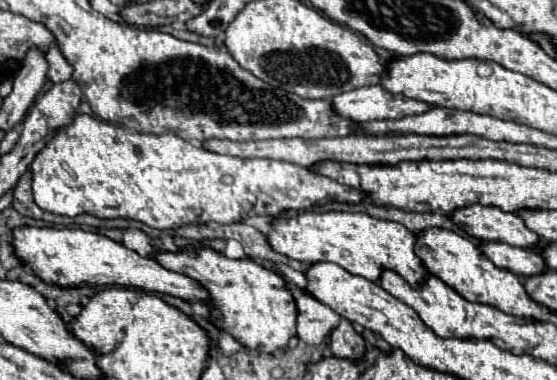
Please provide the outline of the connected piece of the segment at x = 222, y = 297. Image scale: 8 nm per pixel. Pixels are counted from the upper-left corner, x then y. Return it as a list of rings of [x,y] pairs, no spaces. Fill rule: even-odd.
[[[201,248],[197,256],[189,256],[185,250],[181,252],[159,252],[155,256],[155,260],[165,266],[167,270],[185,274],[193,280],[197,280],[201,286],[207,288],[209,292],[209,300],[215,308],[219,308],[223,312],[223,330],[229,332],[241,346],[255,350],[255,352],[269,352],[275,354],[277,350],[287,350],[287,344],[293,336],[297,336],[297,304],[291,292],[291,286],[285,282],[283,276],[263,268],[261,264],[257,264],[251,258],[243,258],[243,260],[229,260],[223,254],[215,252],[213,248]]]

